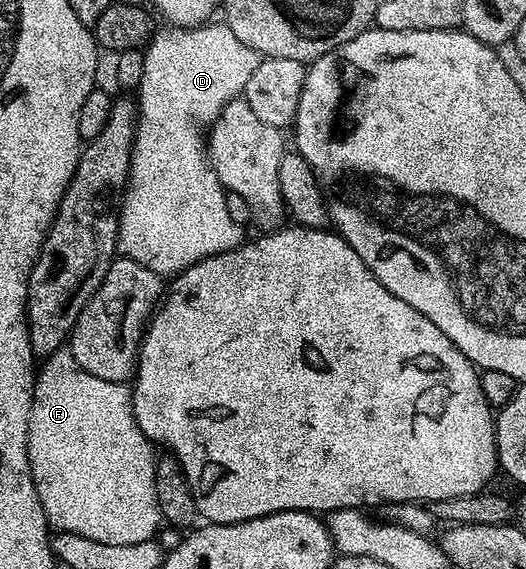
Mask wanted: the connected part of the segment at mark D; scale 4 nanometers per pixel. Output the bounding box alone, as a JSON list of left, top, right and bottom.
[117,22,262,278]

